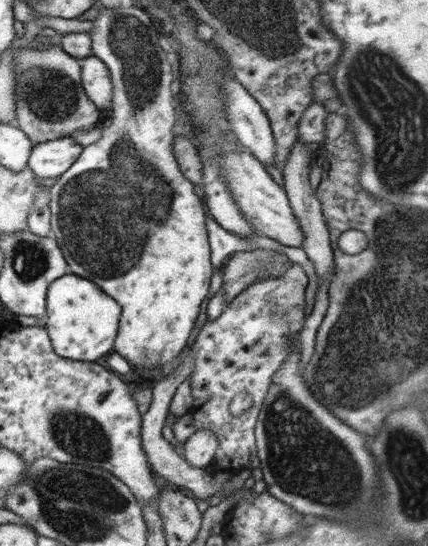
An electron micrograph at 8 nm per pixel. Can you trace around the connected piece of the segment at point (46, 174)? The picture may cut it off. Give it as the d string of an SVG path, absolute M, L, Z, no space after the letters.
M70 135L34 144L28 166L36 177L53 179L74 165L82 149L82 145Z

